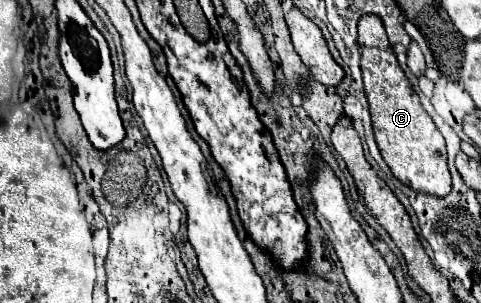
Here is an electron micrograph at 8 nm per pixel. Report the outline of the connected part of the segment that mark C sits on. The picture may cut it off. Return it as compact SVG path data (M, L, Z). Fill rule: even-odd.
M361 16L357 44L361 46L361 72L365 84L365 96L369 102L375 142L383 160L391 172L415 192L433 196L447 196L451 192L451 176L447 170L445 140L435 128L431 116L423 110L419 96L413 92L407 76L403 74L393 48L387 40L385 28L379 16Z

